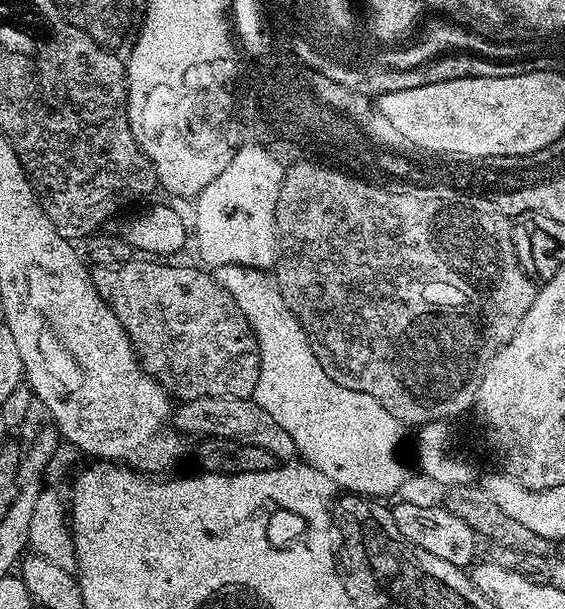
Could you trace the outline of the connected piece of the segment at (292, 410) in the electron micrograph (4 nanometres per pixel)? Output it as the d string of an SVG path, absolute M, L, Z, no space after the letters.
M219 264L216 268L216 279L228 294L240 306L244 318L258 339L260 350L260 378L256 382L253 400L258 403L273 420L290 434L295 443L297 455L305 463L312 465L320 474L324 474L339 489L350 494L361 494L366 498L386 498L389 492L394 492L406 483L408 469L398 461L398 443L402 440L403 425L399 424L376 398L368 394L360 394L360 390L348 390L340 386L320 366L316 354L312 350L306 331L300 322L288 310L284 298L278 289L278 281L269 271L261 268L249 268L239 264Z

